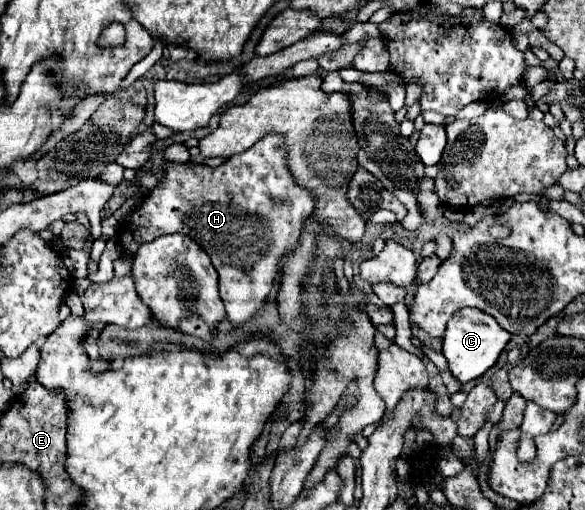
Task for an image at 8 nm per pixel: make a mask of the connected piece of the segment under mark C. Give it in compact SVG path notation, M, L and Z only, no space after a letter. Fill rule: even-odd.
M460 309L446 323L446 333L442 337L442 355L446 357L448 369L454 379L458 379L460 383L468 383L482 377L496 363L510 337L512 335L506 333L494 321L494 317L488 317L480 309Z

